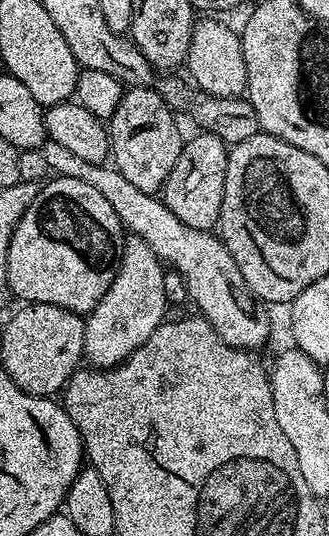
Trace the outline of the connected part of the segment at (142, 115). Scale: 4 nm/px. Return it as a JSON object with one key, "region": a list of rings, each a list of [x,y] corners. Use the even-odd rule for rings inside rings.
{"region":[[[130,87],[125,90],[108,122],[112,165],[142,193],[157,194],[168,179],[184,144],[184,136],[174,122],[174,113],[165,97],[154,87]]]}

